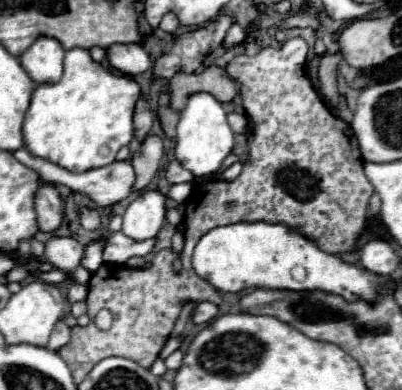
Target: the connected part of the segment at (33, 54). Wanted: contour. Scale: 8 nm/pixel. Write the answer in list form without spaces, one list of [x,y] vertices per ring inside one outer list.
[[[39,37],[19,55],[19,63],[35,83],[57,83],[63,73],[63,55],[65,49],[57,39]]]

